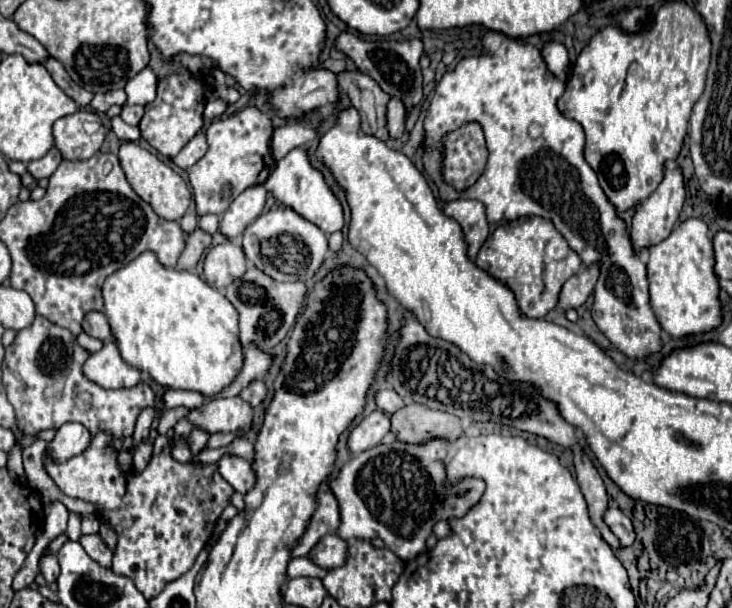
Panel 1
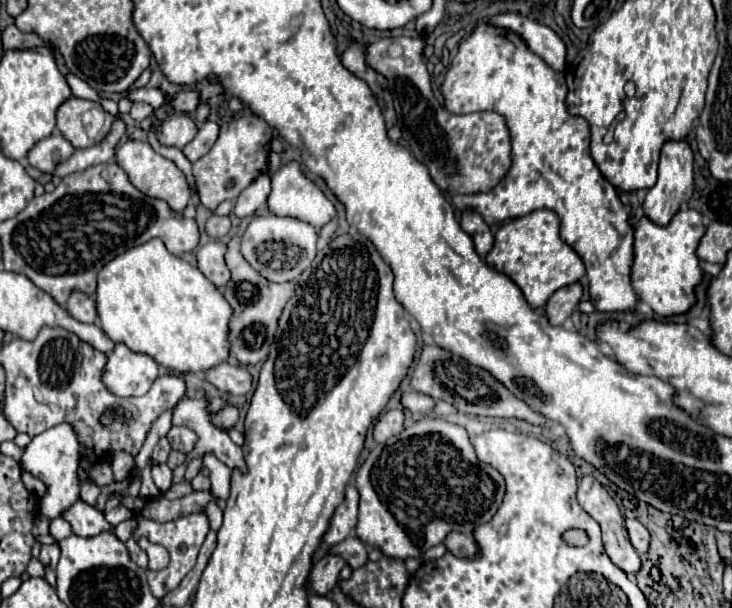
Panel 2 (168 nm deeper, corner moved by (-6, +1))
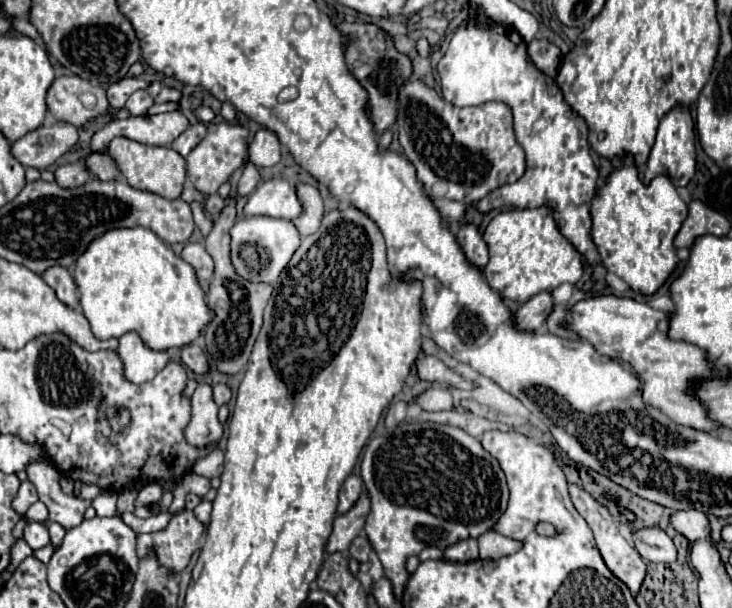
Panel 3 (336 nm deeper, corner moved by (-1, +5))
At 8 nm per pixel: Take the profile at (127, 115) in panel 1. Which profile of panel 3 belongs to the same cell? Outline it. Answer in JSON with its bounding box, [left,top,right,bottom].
[126,91,152,115]

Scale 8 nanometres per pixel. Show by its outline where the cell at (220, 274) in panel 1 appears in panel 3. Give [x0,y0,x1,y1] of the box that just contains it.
[182,243,214,281]

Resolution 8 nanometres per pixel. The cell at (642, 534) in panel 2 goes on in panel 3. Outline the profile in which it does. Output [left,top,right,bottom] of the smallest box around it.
[630,527,676,563]

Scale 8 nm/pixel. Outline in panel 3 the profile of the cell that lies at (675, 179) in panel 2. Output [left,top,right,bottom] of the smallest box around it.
[644,107,696,187]

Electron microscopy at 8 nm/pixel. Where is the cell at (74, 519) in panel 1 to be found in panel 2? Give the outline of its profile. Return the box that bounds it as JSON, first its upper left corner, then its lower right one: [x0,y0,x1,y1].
[19,423,81,519]

